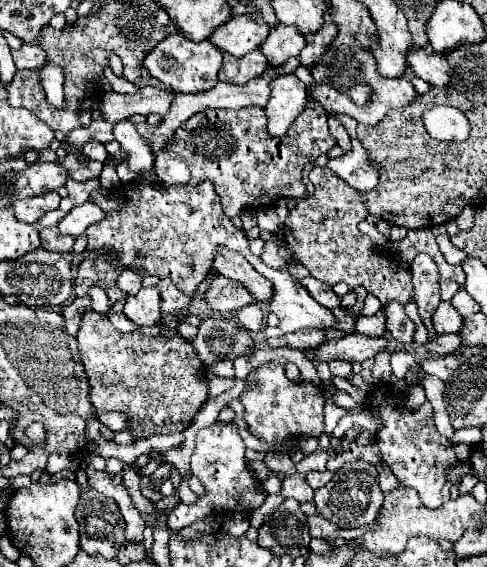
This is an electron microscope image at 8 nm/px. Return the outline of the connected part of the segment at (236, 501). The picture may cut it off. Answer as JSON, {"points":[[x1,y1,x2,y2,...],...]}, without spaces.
{"points":[[216,422,202,432,196,434,196,448,192,454,192,474,204,482,206,494,196,502,196,504,178,504,168,518,168,528,170,532,180,532,182,528,190,526,192,522,212,514,212,512,240,512,240,514,250,514,258,506,262,506,266,492,260,488,260,484,252,478,252,472,248,470,246,458,244,458,246,446,244,440,240,438,238,426,234,422,222,424]]}

